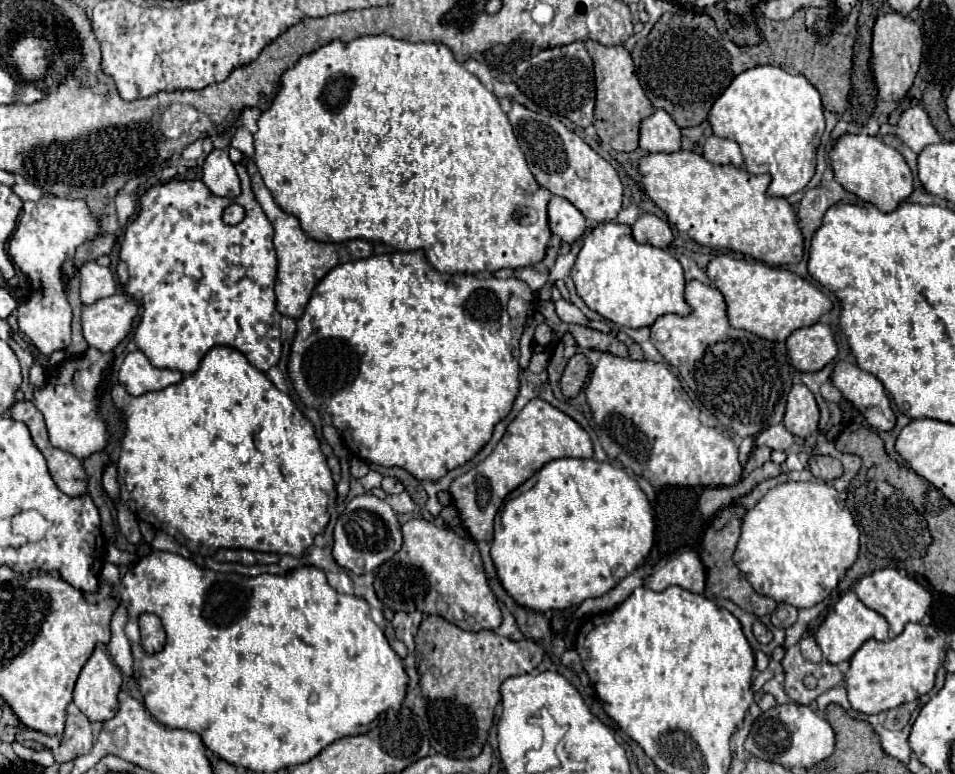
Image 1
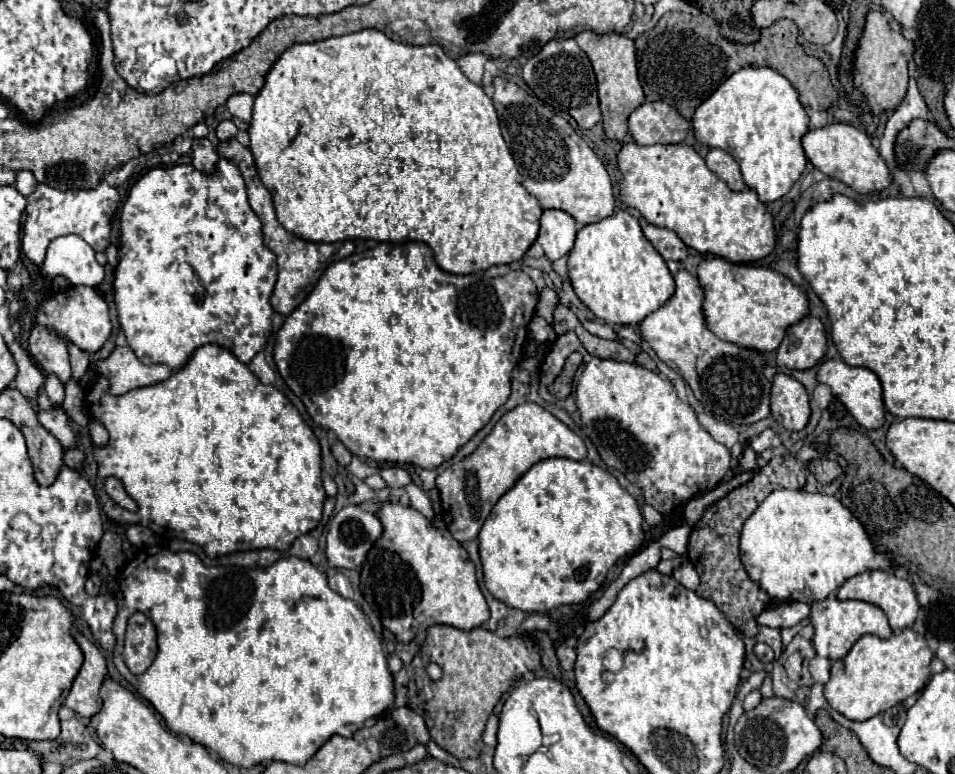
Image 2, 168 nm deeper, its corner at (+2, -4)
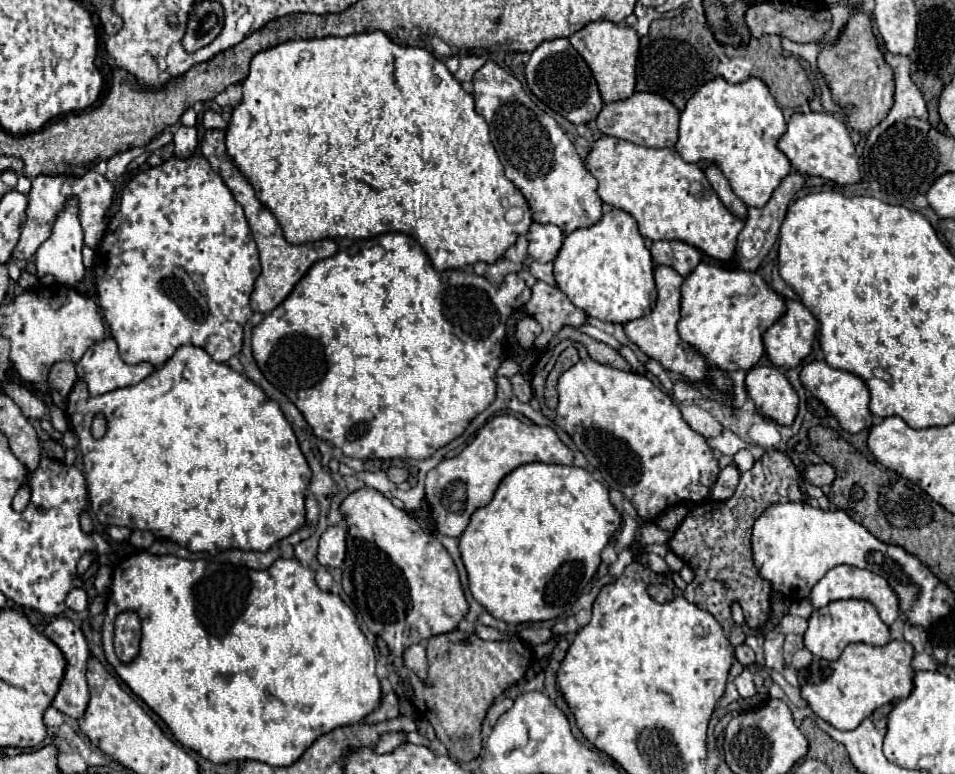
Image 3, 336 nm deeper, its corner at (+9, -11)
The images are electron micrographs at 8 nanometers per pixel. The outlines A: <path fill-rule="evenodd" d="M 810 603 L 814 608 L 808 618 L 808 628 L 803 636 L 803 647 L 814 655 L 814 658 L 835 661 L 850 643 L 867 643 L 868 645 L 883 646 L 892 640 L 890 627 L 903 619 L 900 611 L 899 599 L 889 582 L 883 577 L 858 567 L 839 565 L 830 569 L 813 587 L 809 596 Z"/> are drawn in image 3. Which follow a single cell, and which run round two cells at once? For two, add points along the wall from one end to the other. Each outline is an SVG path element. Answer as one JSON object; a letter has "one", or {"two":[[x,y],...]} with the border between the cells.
{"A":{"two":[[814,608],[833,600],[861,598],[872,604],[878,616],[889,627]]}}

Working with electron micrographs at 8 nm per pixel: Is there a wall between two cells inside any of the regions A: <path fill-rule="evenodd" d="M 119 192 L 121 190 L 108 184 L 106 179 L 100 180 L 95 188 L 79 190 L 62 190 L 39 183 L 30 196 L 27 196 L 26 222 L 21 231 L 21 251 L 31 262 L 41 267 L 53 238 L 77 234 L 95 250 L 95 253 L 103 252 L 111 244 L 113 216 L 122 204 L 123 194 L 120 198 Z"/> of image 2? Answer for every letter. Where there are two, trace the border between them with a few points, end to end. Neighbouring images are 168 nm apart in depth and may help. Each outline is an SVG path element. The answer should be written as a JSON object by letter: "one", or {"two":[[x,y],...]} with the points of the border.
{"A":"one"}

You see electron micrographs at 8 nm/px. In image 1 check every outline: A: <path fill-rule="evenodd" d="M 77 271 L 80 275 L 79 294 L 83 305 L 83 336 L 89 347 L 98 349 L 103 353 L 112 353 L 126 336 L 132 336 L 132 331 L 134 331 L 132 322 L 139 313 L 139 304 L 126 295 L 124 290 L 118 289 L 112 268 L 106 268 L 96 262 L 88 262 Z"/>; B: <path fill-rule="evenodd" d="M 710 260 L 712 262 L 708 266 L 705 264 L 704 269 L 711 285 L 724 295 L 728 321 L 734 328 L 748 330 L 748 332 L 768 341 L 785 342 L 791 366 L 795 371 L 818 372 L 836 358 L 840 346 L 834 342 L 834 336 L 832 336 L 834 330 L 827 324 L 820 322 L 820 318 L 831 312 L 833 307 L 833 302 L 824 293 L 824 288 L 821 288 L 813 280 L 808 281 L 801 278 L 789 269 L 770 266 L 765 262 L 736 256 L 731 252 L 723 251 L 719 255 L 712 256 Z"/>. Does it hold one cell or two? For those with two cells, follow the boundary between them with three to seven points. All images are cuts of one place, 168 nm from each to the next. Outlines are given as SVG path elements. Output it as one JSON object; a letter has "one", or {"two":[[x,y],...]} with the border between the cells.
{"A":{"two":[[118,289],[113,295],[98,299],[89,305],[83,305]]},"B":{"two":[[819,321],[796,329],[785,341]]}}

